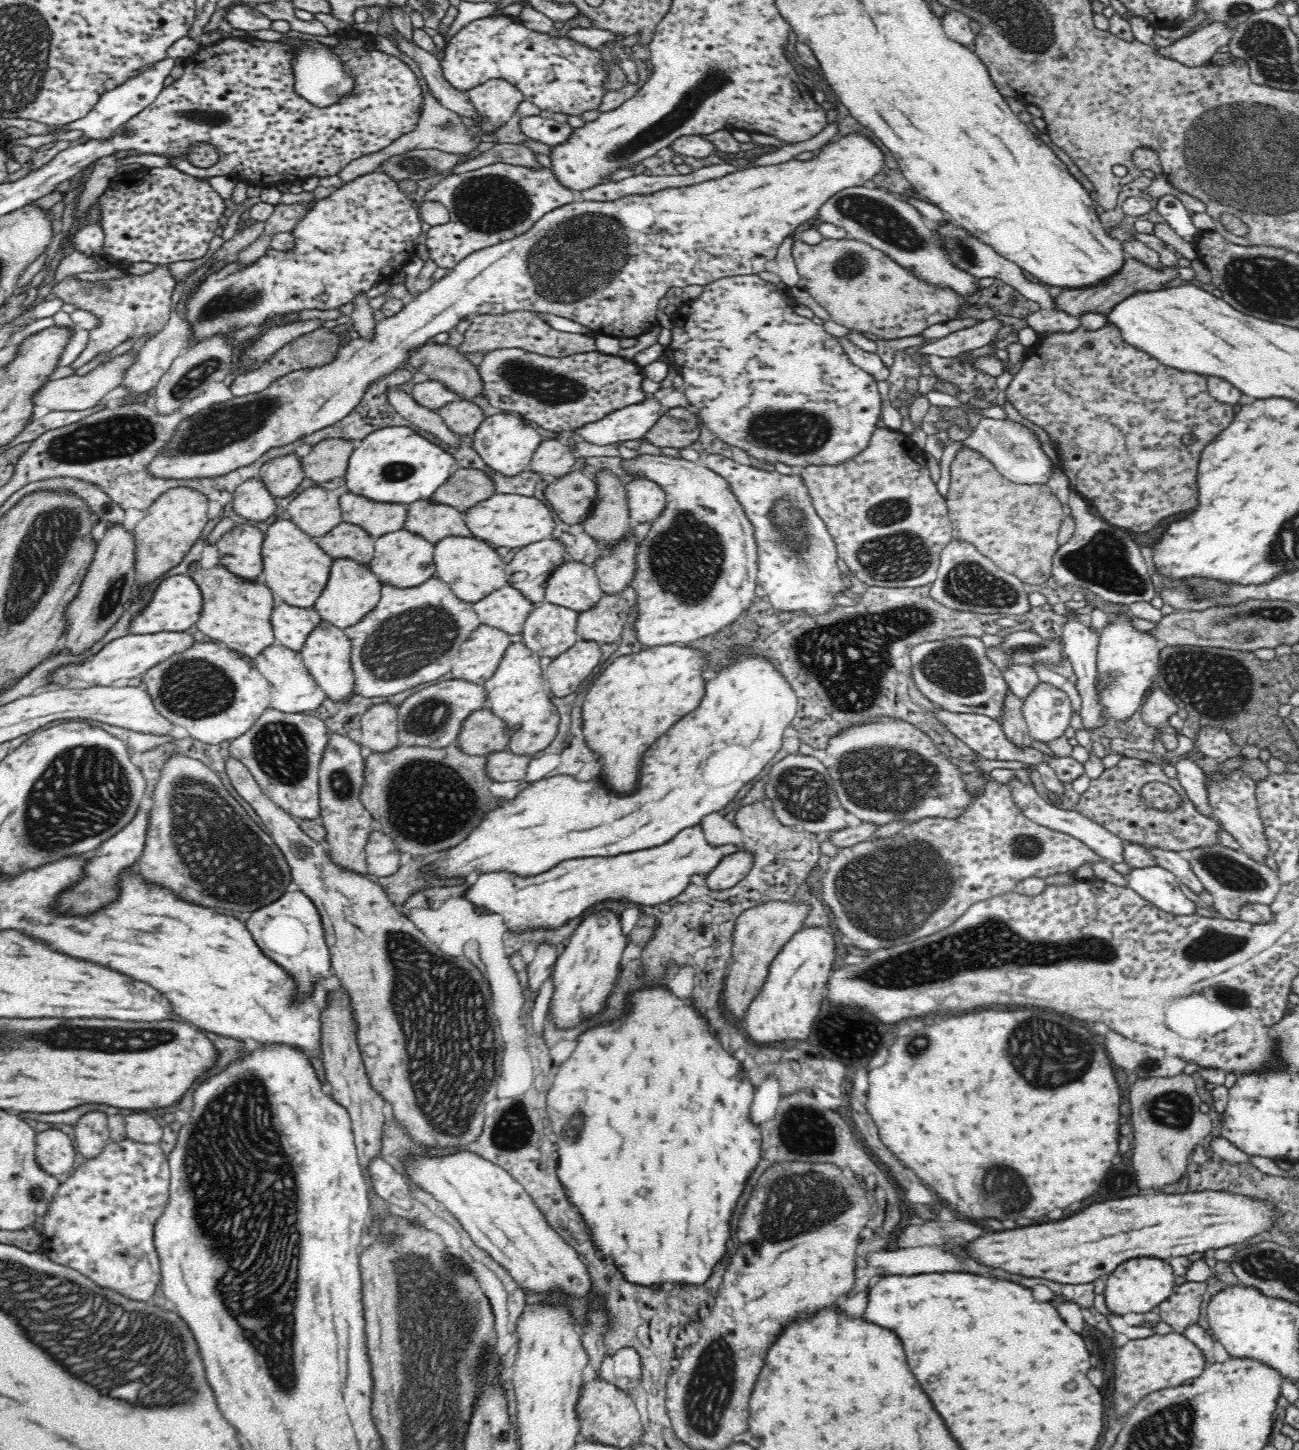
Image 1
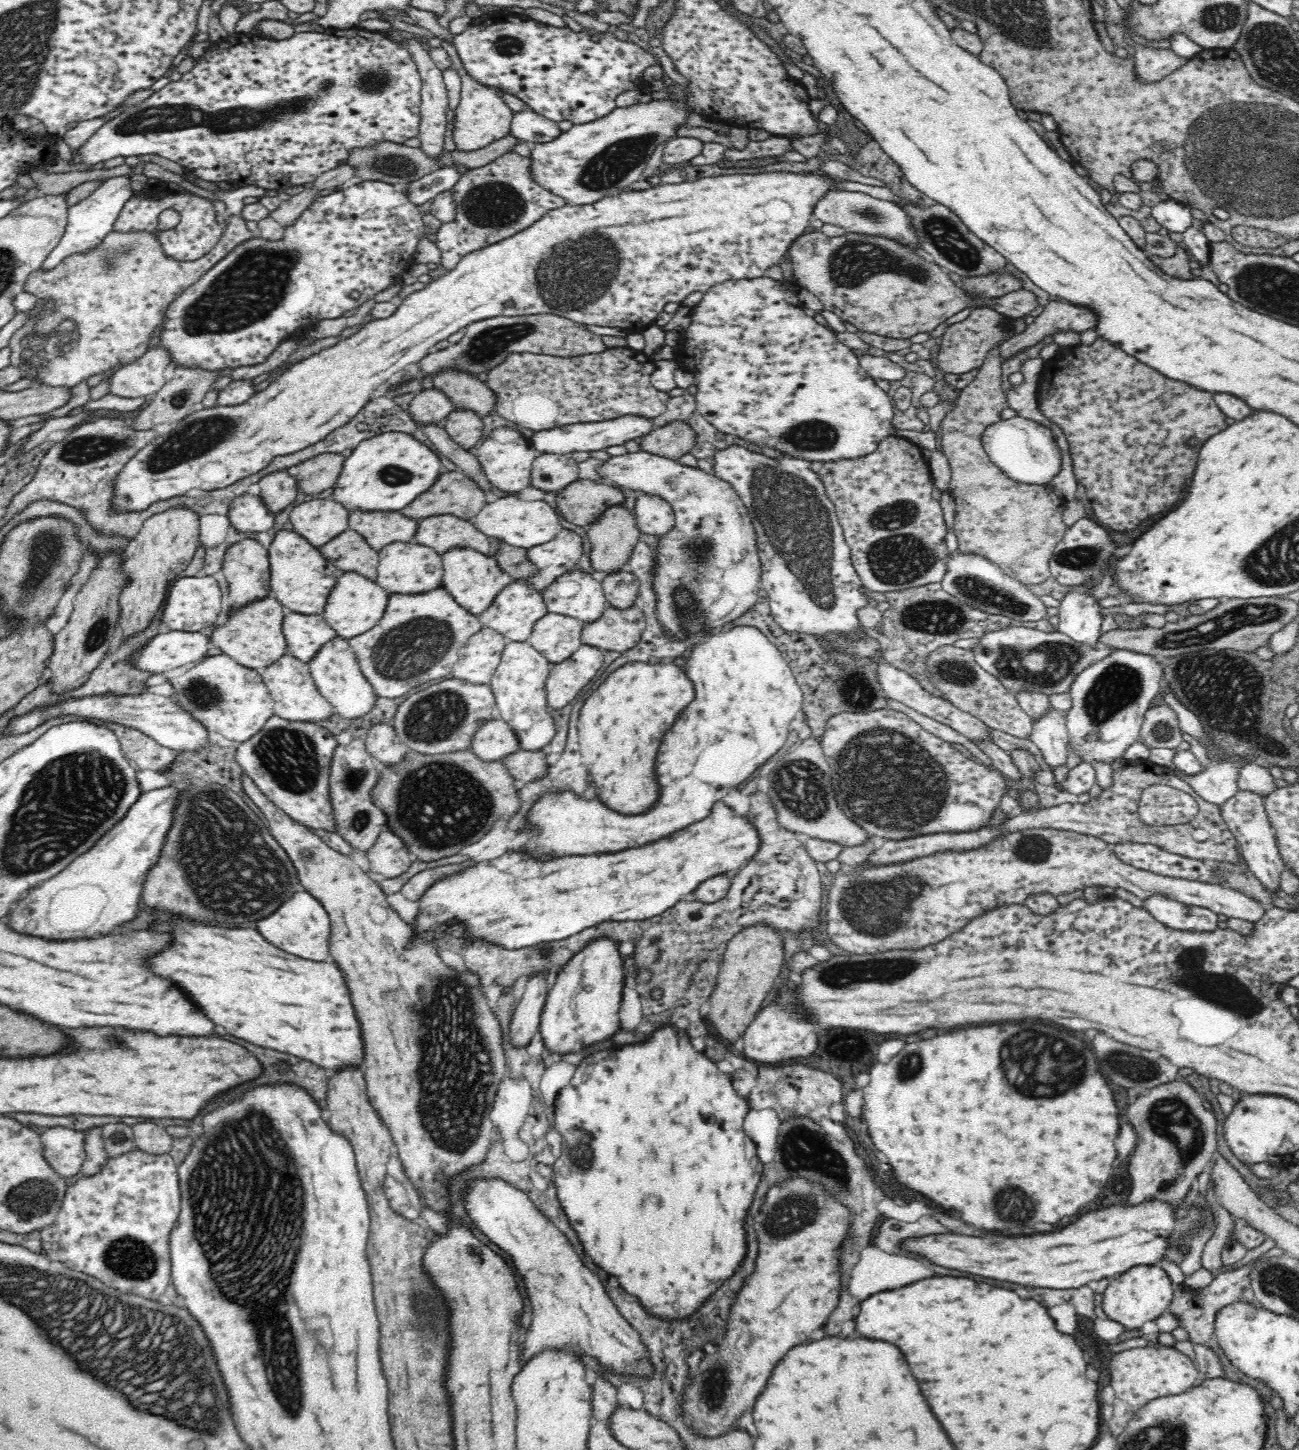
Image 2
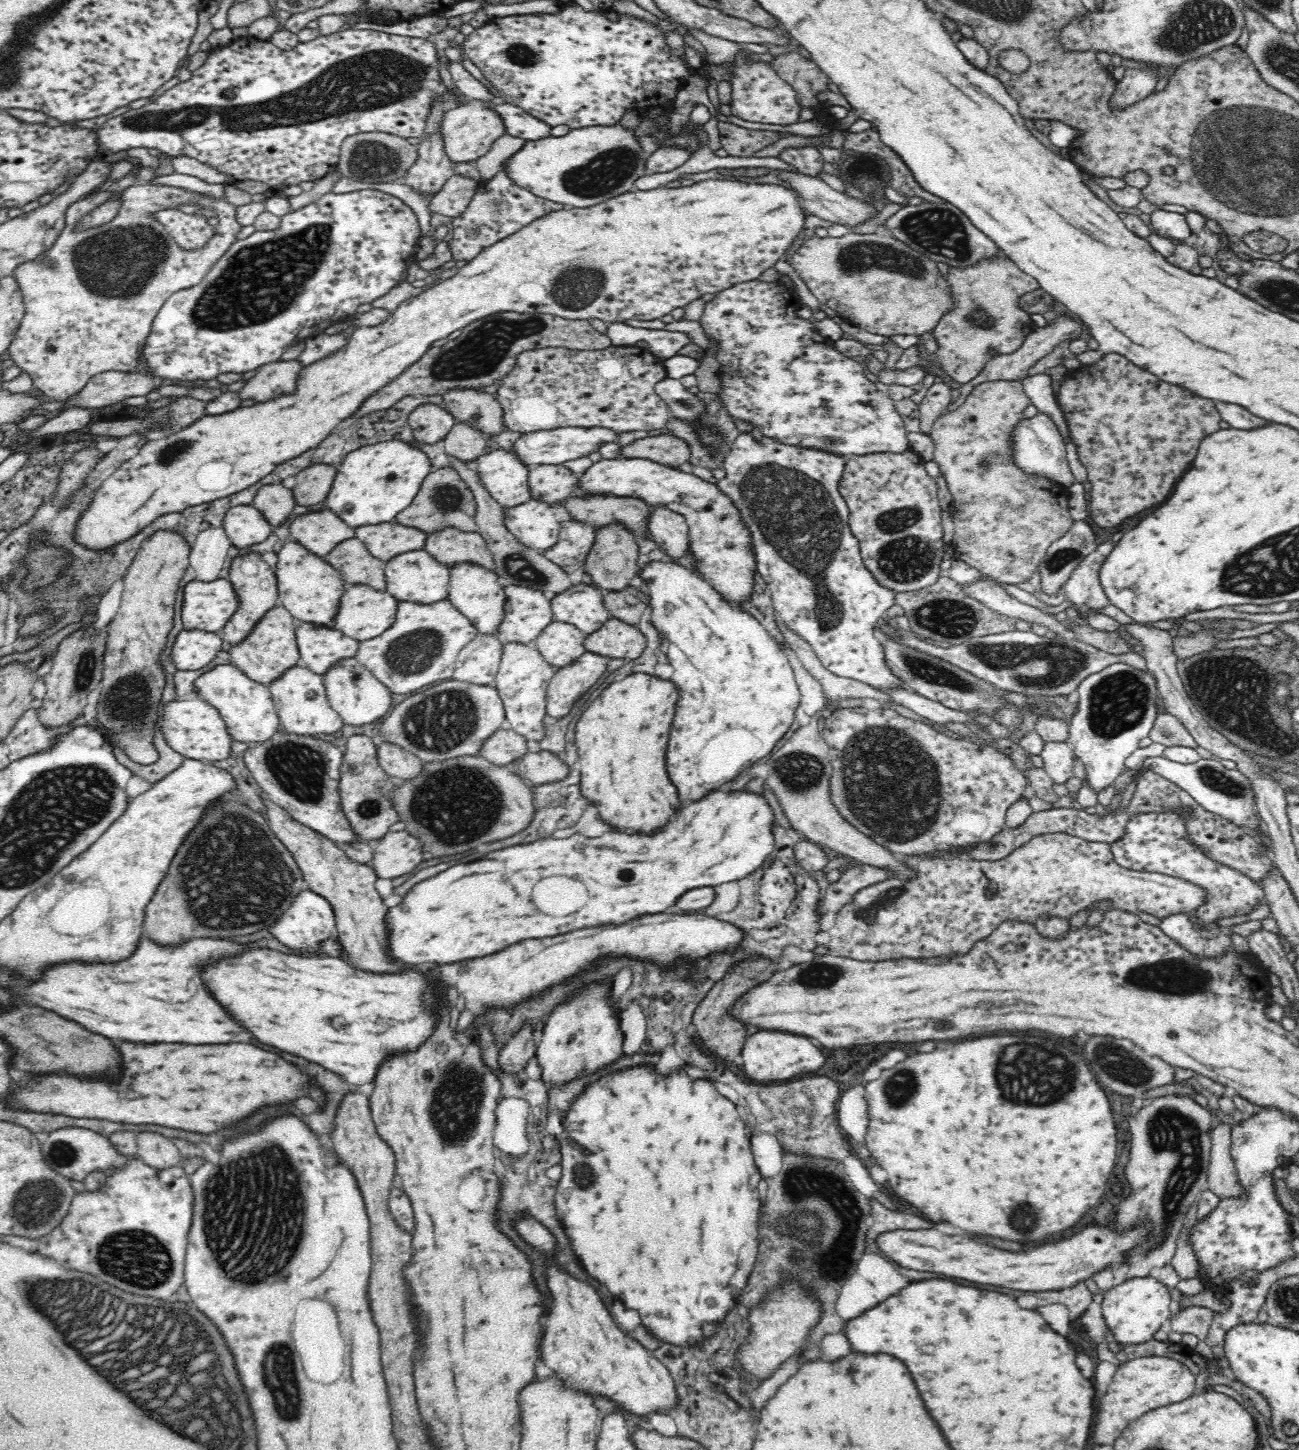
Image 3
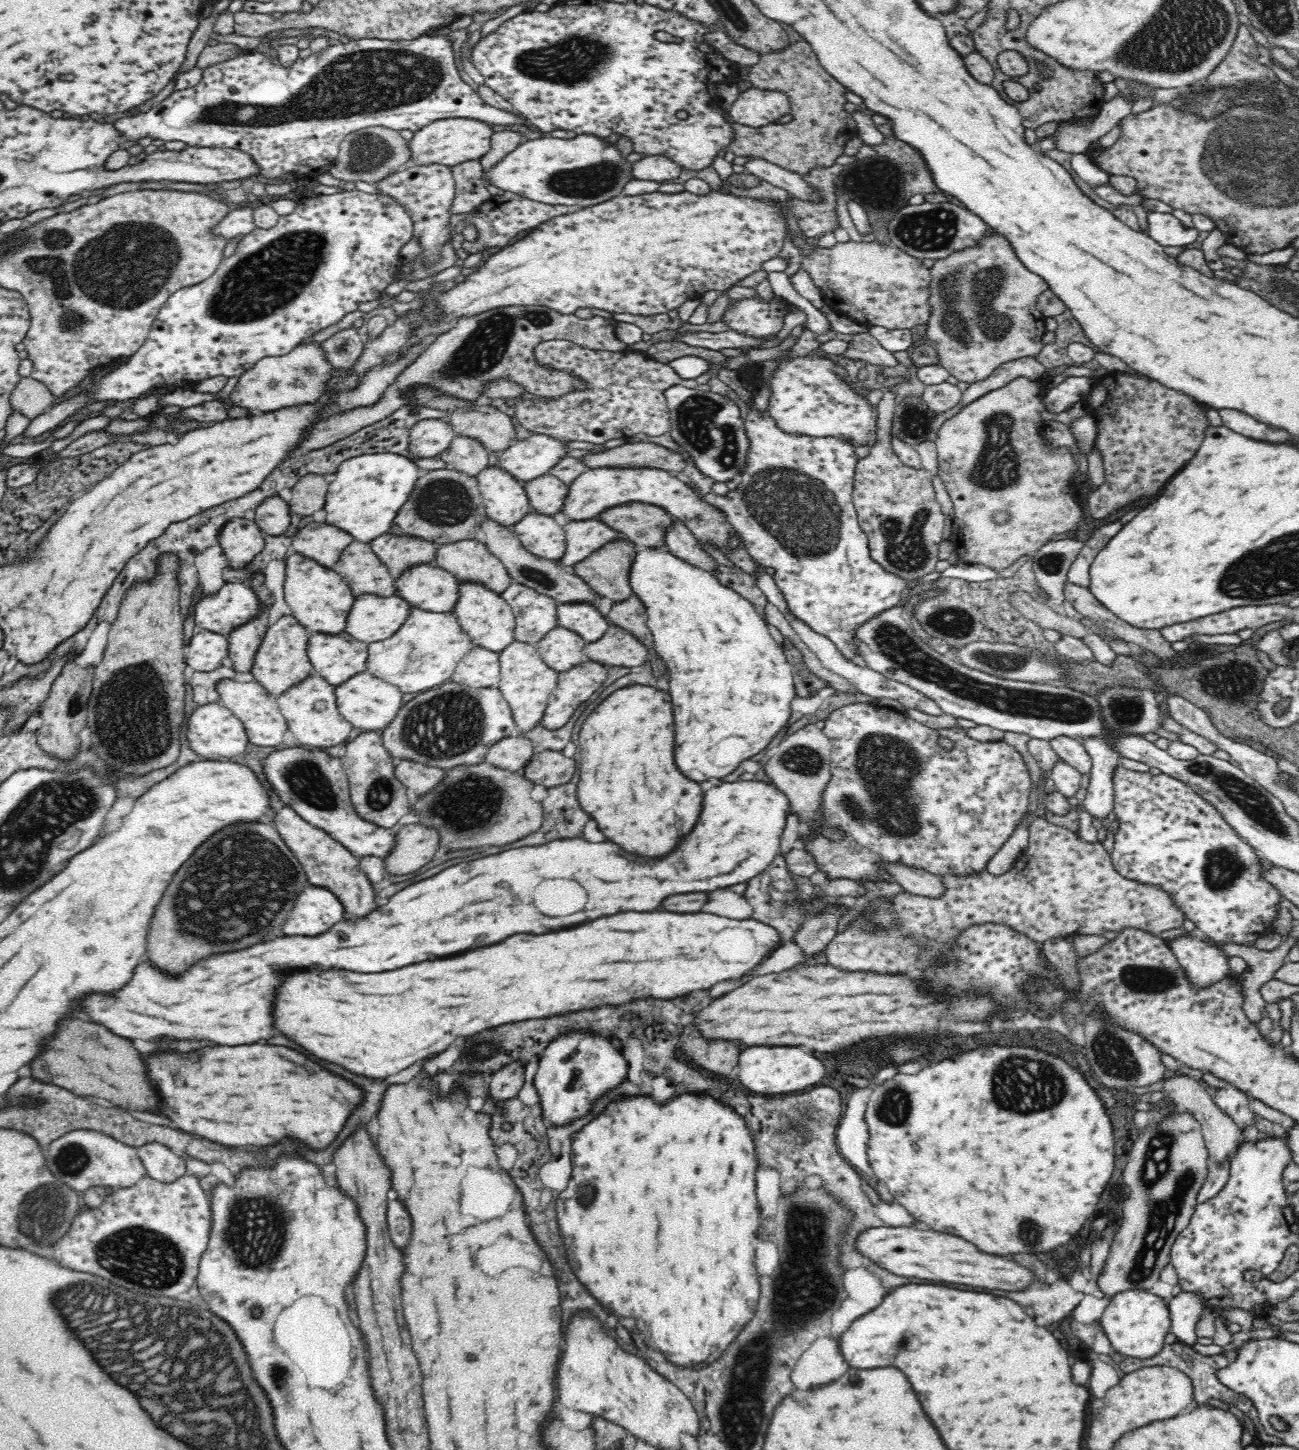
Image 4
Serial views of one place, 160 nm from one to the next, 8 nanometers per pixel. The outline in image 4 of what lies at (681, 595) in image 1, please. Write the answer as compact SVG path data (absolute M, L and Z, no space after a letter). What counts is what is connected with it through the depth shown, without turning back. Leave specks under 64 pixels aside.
M602 466L602 468L587 468L569 485L569 491L564 501L563 511L572 521L584 521L589 519L596 519L604 510L627 503L646 503L649 505L659 506L668 513L672 518L682 521L693 533L698 542L708 544L716 550L727 554L728 551L733 551L742 545L741 536L736 532L728 522L726 513L722 512L720 508L712 506L705 496L700 494L699 488L690 486L687 482L682 482L671 472L660 470L658 468L612 468L611 466Z

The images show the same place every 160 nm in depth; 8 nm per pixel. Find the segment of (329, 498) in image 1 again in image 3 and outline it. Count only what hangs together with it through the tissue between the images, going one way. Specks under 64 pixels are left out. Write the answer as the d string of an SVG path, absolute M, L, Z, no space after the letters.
M322 508L296 516L289 524L289 534L291 539L295 539L314 554L323 556L340 542L354 538L355 529L329 508Z

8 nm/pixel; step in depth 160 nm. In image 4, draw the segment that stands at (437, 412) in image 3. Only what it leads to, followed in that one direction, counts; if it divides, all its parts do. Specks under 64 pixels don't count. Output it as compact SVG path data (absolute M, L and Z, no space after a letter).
M447 418L421 419L410 428L410 455L416 458L439 455L450 446L456 434Z

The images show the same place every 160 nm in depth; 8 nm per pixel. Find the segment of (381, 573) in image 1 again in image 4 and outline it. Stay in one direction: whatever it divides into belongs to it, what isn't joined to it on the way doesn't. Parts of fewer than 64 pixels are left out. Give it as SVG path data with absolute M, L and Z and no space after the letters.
M436 563L412 564L394 580L394 588L411 608L454 611L459 580Z

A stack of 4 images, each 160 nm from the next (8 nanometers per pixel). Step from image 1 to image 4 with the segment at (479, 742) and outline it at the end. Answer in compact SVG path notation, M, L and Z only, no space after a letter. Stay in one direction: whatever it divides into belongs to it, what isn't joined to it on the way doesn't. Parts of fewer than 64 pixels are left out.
M508 736L488 750L485 761L504 770L521 772L536 751L528 737Z

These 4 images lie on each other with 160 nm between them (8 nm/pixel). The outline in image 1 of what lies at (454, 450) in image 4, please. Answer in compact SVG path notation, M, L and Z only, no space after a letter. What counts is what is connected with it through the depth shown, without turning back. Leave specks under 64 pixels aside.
M466 399L448 402L442 408L438 408L437 413L444 419L450 430L454 430L461 436L473 434L485 418L480 406Z

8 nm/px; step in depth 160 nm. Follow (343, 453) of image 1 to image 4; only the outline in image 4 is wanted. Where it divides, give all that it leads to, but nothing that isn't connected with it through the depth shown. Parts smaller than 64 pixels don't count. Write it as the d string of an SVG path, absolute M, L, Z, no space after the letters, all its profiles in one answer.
M306 474L292 486L292 497L287 502L292 513L300 516L314 514L325 505L330 478L322 474Z

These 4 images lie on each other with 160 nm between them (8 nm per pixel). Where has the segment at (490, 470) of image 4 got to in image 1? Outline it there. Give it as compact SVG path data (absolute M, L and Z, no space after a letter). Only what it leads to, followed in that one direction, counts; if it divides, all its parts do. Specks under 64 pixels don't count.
M501 412L490 415L482 422L472 434L471 445L481 456L482 462L504 476L516 476L530 465L534 450L543 438L518 414Z

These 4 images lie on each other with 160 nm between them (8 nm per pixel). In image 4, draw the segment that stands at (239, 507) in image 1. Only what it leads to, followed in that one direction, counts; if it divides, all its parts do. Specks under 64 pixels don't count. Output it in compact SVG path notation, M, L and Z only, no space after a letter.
M236 518L222 526L219 543L228 557L229 565L244 568L265 547L265 534L255 520Z

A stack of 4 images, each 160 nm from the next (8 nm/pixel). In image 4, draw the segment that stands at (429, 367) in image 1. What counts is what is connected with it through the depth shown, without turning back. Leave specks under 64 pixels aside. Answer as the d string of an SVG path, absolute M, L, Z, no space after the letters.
M494 405L460 406L447 419L457 434L479 440L488 451L506 450L515 442L513 418Z

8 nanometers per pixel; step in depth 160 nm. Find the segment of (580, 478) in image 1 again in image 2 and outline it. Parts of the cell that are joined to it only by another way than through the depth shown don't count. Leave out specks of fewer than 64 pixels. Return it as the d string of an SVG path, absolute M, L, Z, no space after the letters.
M579 478L556 491L555 501L562 518L586 528L612 504L624 502L624 494L606 482Z

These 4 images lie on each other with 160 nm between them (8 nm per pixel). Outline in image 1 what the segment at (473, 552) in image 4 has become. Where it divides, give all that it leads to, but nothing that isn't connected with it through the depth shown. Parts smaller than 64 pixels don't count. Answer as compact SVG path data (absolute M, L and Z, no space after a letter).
M428 498L410 502L406 504L406 509L404 528L423 536L432 544L446 536L472 536L463 514L453 506Z

